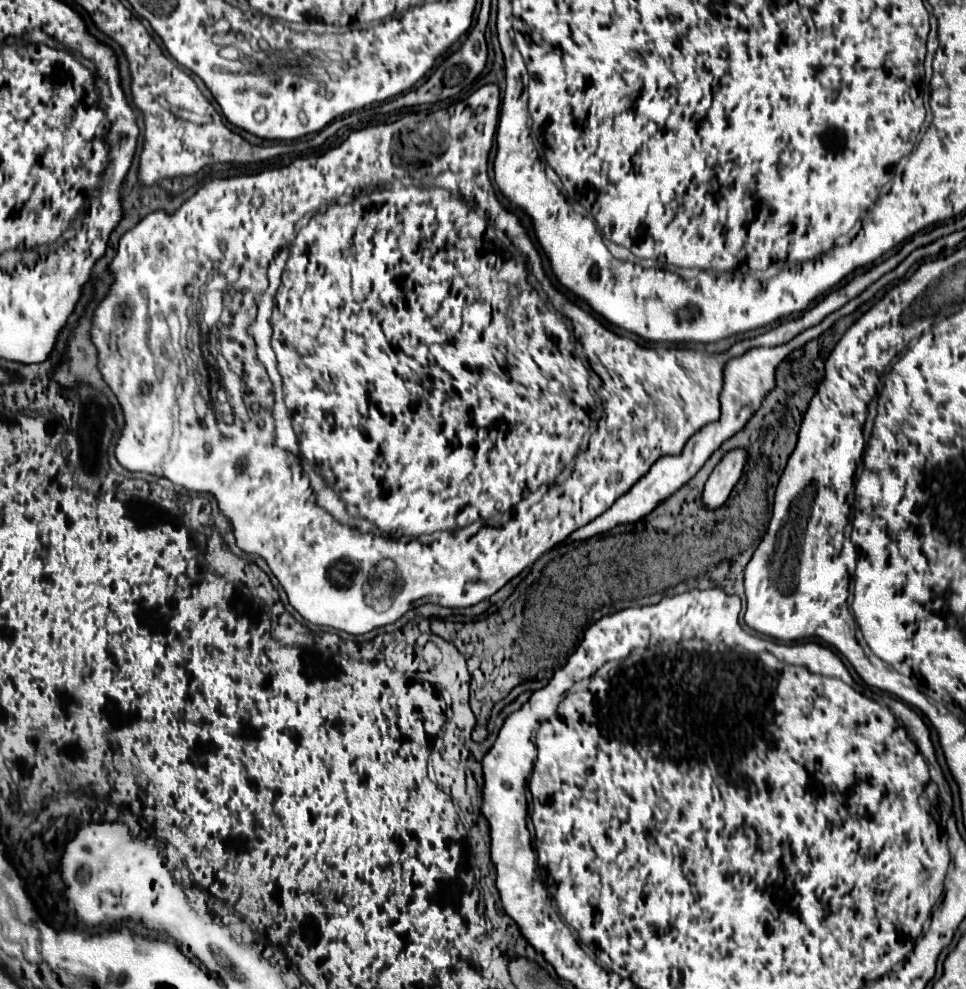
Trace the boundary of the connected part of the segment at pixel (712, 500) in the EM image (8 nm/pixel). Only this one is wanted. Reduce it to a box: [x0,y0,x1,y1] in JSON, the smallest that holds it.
[702,448,748,508]

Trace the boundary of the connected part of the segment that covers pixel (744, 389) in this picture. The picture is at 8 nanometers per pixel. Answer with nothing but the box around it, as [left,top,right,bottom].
[570,248,924,540]

